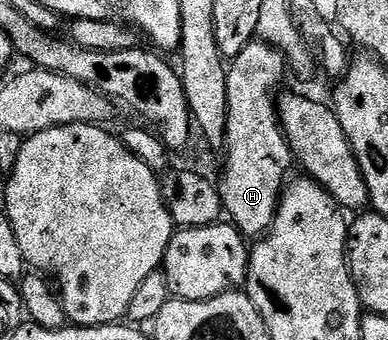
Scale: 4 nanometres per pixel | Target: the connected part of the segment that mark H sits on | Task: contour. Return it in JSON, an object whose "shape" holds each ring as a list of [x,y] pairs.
{"shape":[[[260,40],[248,43],[227,66],[227,179],[223,186],[221,182],[221,206],[235,229],[248,240],[258,240],[271,229],[288,181],[287,169],[293,164],[291,145],[279,120],[277,98],[271,95],[283,82],[283,68],[283,52]]]}

